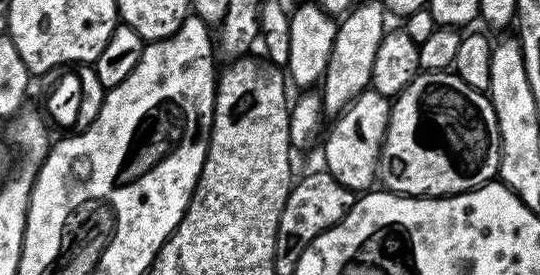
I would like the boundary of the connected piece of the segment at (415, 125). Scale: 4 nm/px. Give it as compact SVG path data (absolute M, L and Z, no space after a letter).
M421 71L406 85L402 93L394 98L395 106L391 109L391 121L385 125L385 140L381 145L381 160L377 169L383 173L382 188L388 193L402 193L404 197L450 197L453 193L466 193L467 190L494 182L499 168L501 145L499 142L499 126L495 124L495 109L491 106L490 96L484 90L469 87L459 74L454 71Z

